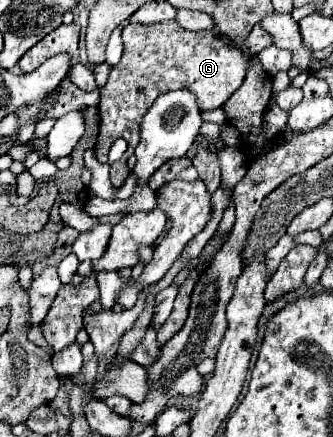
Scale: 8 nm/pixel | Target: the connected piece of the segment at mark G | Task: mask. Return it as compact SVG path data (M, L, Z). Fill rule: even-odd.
M165 21L151 27L125 25L121 39L125 47L123 57L119 65L111 69L107 83L99 87L101 125L97 137L99 143L95 145L97 159L105 163L115 139L123 137L129 143L125 155L111 165L111 183L115 187L121 187L129 175L127 159L139 143L139 121L157 95L171 89L189 89L197 95L199 109L217 109L241 87L249 69L249 59L245 59L241 49L223 43L213 31L193 33L181 29L177 21Z

